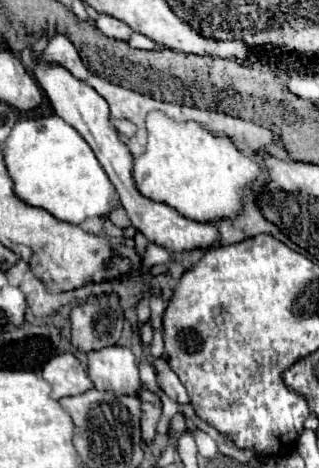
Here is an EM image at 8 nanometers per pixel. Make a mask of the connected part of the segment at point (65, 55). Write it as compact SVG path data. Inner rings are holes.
M55 34L49 40L49 46L43 52L43 60L69 68L69 72L73 72L73 76L77 76L79 80L85 80L89 76L89 70L81 62L79 52L75 50L75 46L63 34Z

